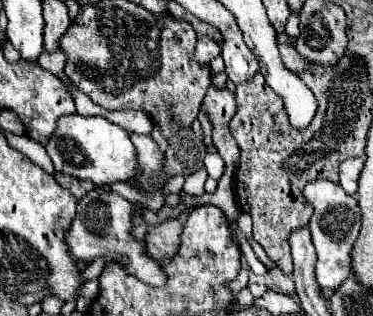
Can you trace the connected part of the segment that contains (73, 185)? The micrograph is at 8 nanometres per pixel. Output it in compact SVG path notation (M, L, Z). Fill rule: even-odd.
M56 172L54 176L56 176L56 180L58 180L62 186L66 186L76 198L82 198L86 192L90 192L92 188L96 188L96 184L90 182L90 180L78 180L78 178L74 178L74 176L66 176L66 174L60 174L60 172Z

